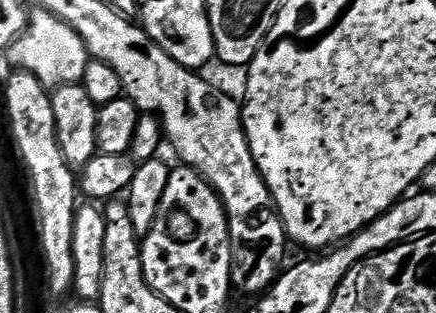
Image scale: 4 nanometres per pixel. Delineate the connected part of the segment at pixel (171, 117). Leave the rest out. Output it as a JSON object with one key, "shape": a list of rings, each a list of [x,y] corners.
{"shape":[[[109,16],[113,18],[72,18],[69,26],[81,37],[85,47],[89,49],[90,59],[111,64],[121,81],[124,97],[146,115],[156,115],[163,127],[164,137],[173,145],[180,161],[189,169],[204,178],[205,183],[221,198],[221,203],[229,225],[229,243],[231,244],[231,260],[233,261],[233,286],[245,294],[260,296],[277,280],[285,262],[285,246],[287,235],[273,204],[273,197],[251,156],[251,148],[247,144],[247,136],[241,119],[242,103],[225,95],[218,88],[203,80],[200,73],[180,66],[151,36],[142,30],[140,25],[129,16]]]}

